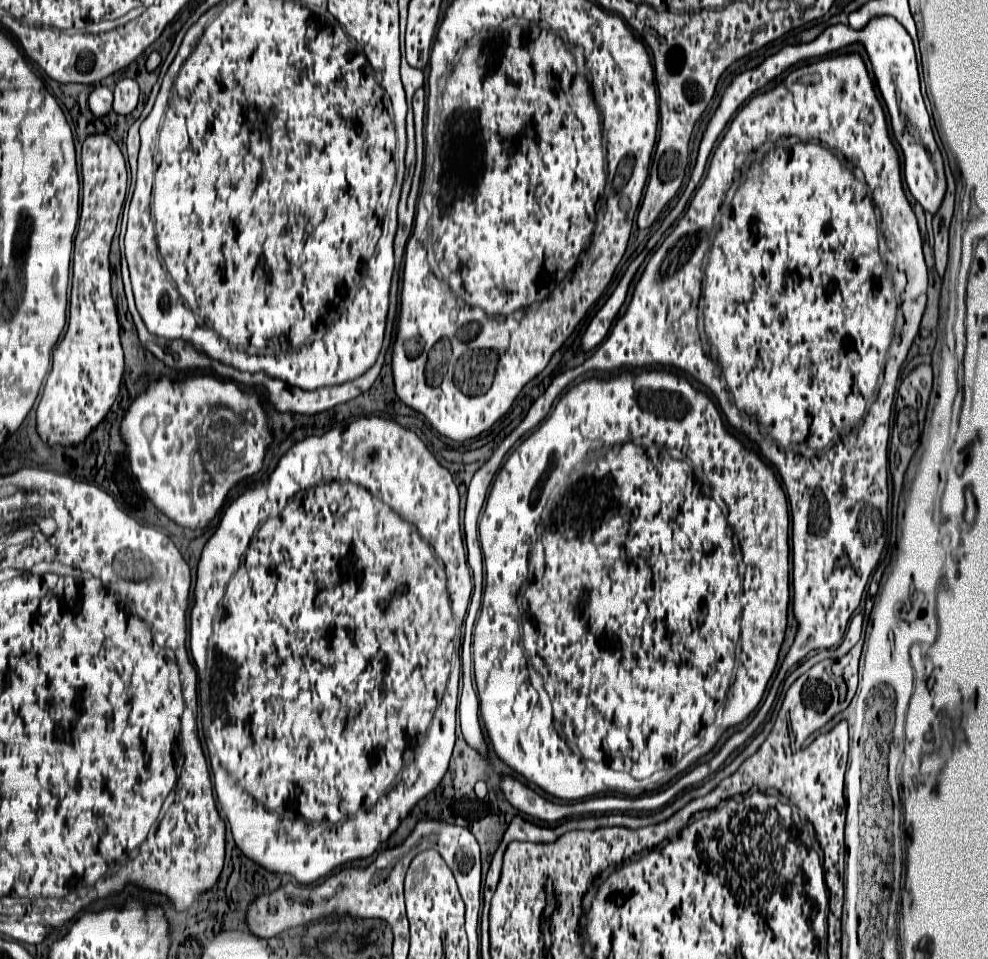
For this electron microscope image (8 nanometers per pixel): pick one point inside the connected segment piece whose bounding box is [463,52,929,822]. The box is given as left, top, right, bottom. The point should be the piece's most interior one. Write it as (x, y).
(809, 237)

